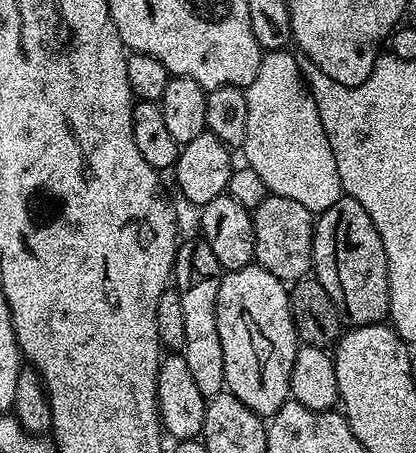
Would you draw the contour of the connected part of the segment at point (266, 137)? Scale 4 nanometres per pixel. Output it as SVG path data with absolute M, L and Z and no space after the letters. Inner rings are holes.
M288 50L266 52L261 58L259 73L244 92L247 97L247 137L242 143L241 153L245 155L246 166L259 174L259 179L270 194L288 197L314 215L335 205L344 195L342 182L339 181L339 171L334 154L331 153L330 142L318 117L318 107L299 73L296 56Z

